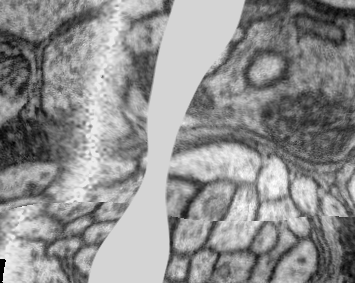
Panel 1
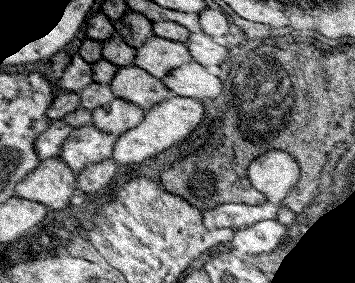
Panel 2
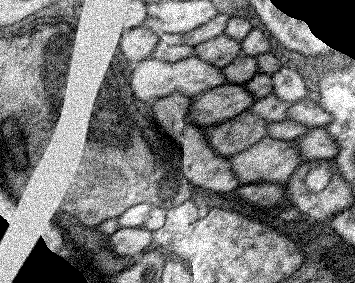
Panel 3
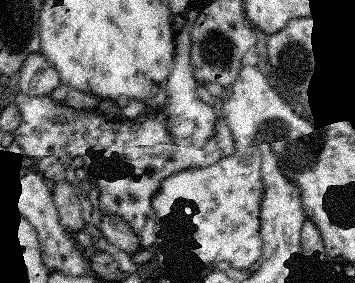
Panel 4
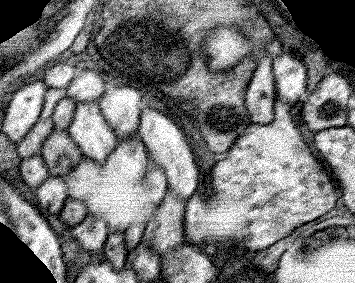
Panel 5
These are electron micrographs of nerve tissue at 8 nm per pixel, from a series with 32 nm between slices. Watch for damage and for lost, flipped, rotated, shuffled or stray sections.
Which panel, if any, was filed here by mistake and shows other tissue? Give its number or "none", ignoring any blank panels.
4

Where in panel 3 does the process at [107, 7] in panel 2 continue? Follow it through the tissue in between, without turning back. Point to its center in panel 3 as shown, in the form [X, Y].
[235, 27]

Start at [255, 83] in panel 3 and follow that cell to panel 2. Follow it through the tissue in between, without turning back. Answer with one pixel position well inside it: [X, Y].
[105, 71]

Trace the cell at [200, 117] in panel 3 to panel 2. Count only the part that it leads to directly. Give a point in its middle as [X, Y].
[132, 83]

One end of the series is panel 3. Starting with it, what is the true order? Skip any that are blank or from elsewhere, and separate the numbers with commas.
3, 1, 5, 2

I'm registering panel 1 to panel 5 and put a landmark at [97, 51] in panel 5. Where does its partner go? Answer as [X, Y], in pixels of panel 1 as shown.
[325, 165]

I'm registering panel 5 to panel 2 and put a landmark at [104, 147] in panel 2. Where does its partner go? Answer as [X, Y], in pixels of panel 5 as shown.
[173, 211]

